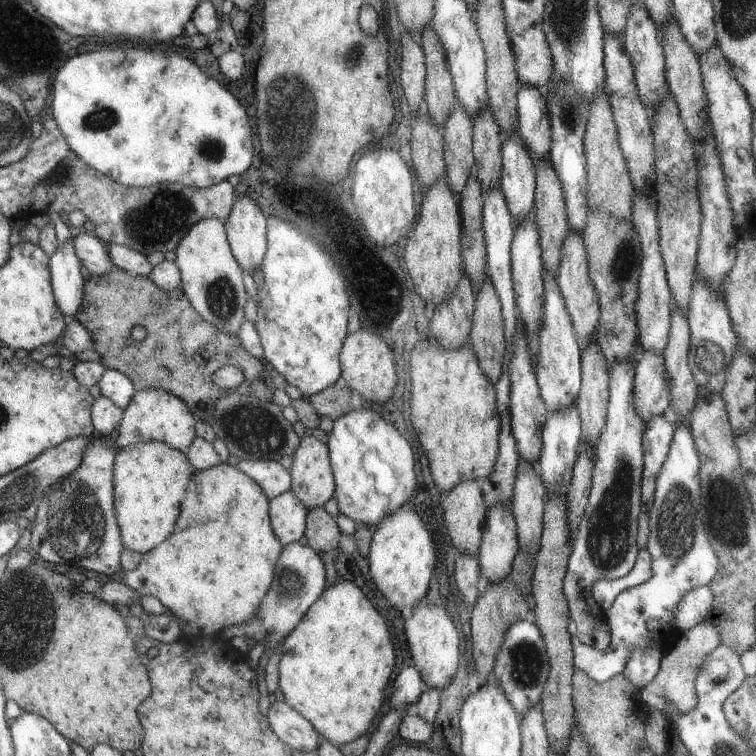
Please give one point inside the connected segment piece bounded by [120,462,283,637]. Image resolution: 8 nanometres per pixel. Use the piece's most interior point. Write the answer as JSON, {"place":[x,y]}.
{"place":[214,571]}

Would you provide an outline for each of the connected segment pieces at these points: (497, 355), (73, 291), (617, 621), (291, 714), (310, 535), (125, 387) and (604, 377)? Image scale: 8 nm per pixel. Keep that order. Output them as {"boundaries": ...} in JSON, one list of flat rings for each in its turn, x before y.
{"boundaries":[[[489,277,474,294,475,304,469,344,477,356,482,371,494,385,502,374,501,362,505,356,502,303]],[[72,236,65,244,58,244,55,252,49,257,51,288,59,310,64,316,75,316,82,306,85,294,85,280,81,277,81,261,75,254]],[[684,423,675,425,669,452,656,477,654,500,649,512,650,534,645,549,653,555,652,575,645,582,619,592,604,612,610,631,610,644,604,649,582,645,576,638,576,624,573,621,567,623,566,628,573,644,574,668,588,675,592,681,602,683,621,673,635,649,646,649,655,643,658,650,666,653,672,645,668,643,665,634,673,629,670,618,675,607,678,607,687,591,709,584,717,571,718,555,706,537,703,521,698,475,700,466,689,426]],[[275,701,269,705,267,720,275,734,292,750,315,752,321,738,313,725,296,709]],[[315,507,307,511,306,531,304,536,316,553,331,552,337,548,339,530,335,520,325,512,323,507]],[[105,369,96,384,101,395,122,409,129,406,134,396,135,388,130,377,115,369]],[[595,342,581,350,581,367,581,388,576,404,581,417,580,440,593,447,594,452,606,424,609,404,609,370]]]}

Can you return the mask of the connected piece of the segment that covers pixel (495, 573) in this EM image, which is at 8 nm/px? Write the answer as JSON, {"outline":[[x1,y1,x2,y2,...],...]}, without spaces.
{"outline":[[496,505,486,509,485,530,477,554,482,584,492,585,509,578,518,552,517,525,510,507]]}

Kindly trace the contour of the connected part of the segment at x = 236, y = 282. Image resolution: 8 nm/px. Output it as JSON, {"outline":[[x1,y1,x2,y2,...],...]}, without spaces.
{"outline":[[216,218,201,219,187,229,174,248,174,263,180,272,179,287,199,316,220,331,237,334,244,321,245,292,241,284,241,270,237,266,238,261,229,252,225,231,226,228]]}

